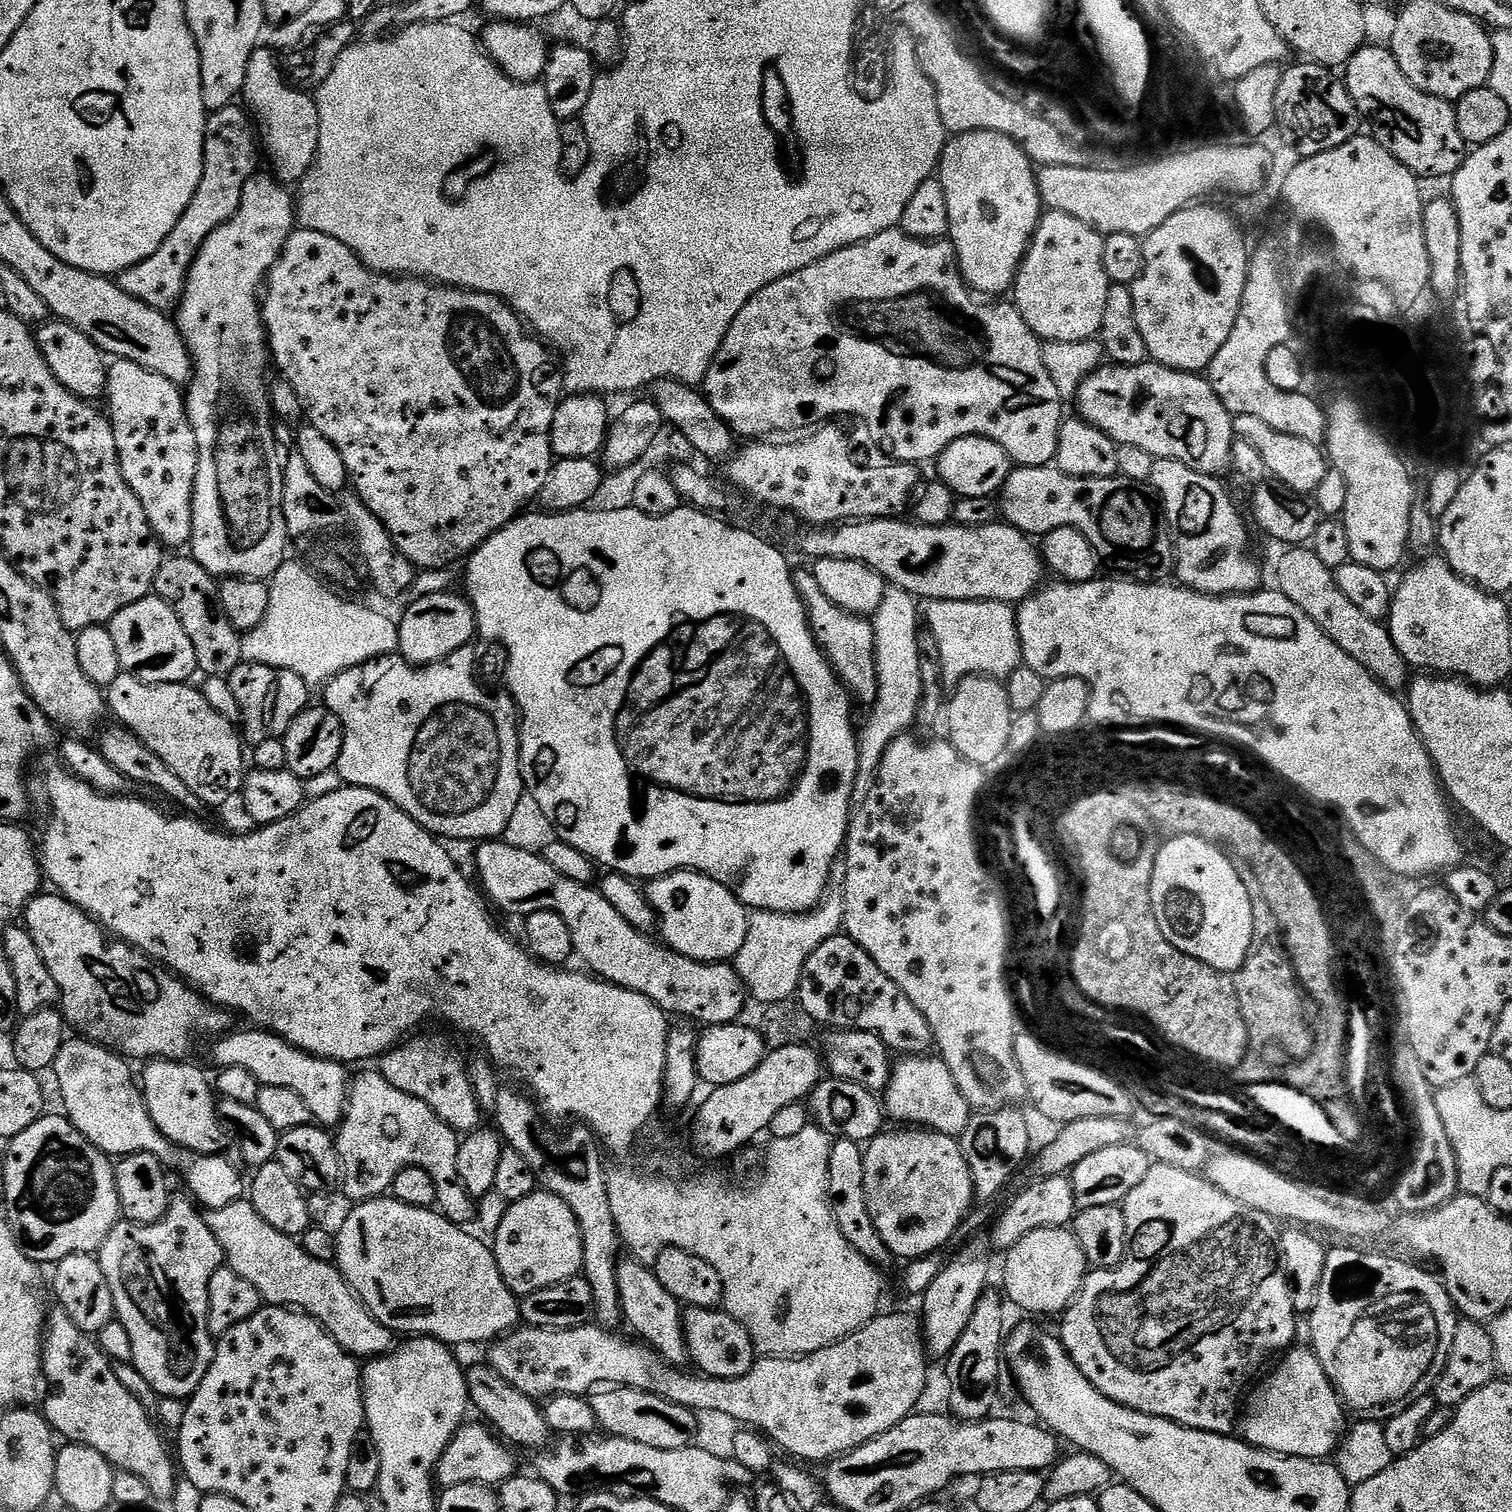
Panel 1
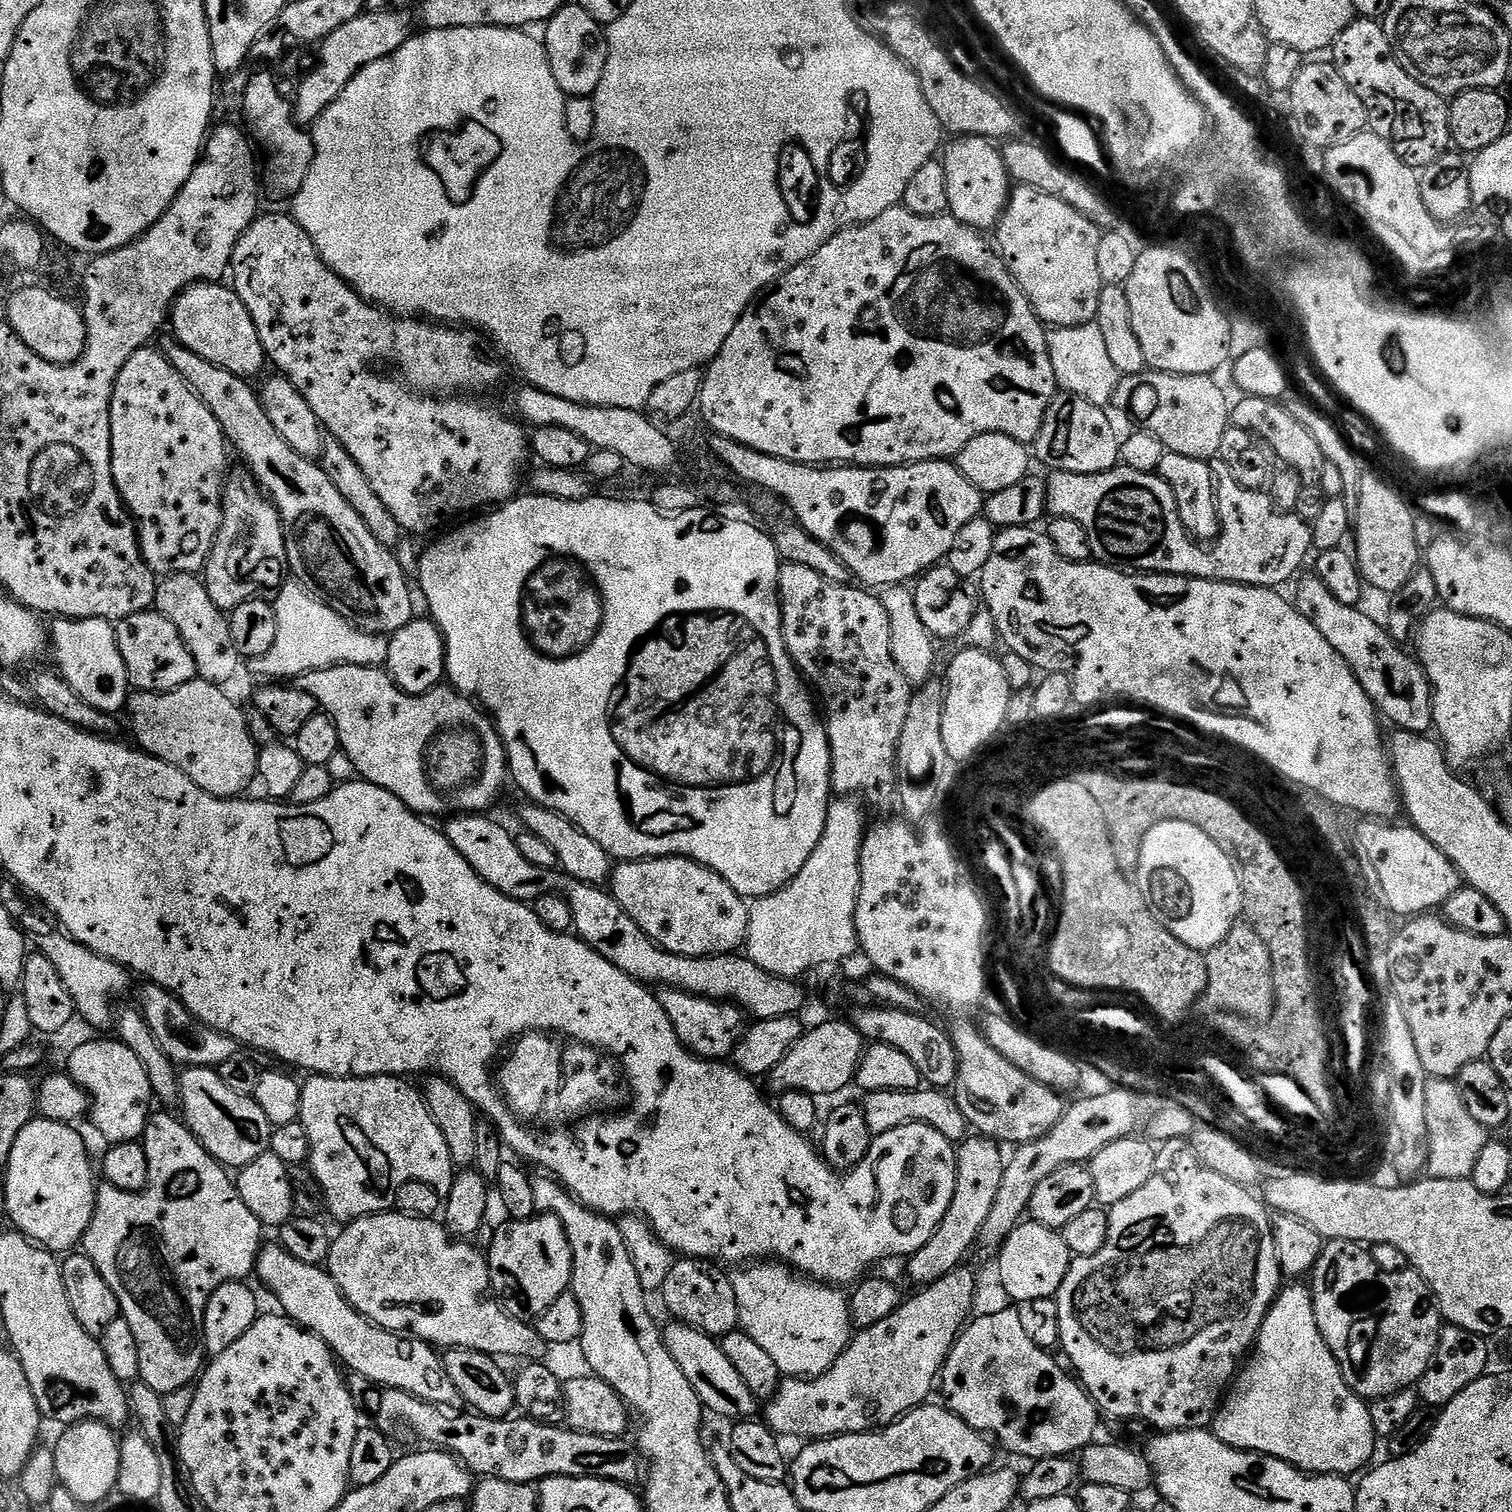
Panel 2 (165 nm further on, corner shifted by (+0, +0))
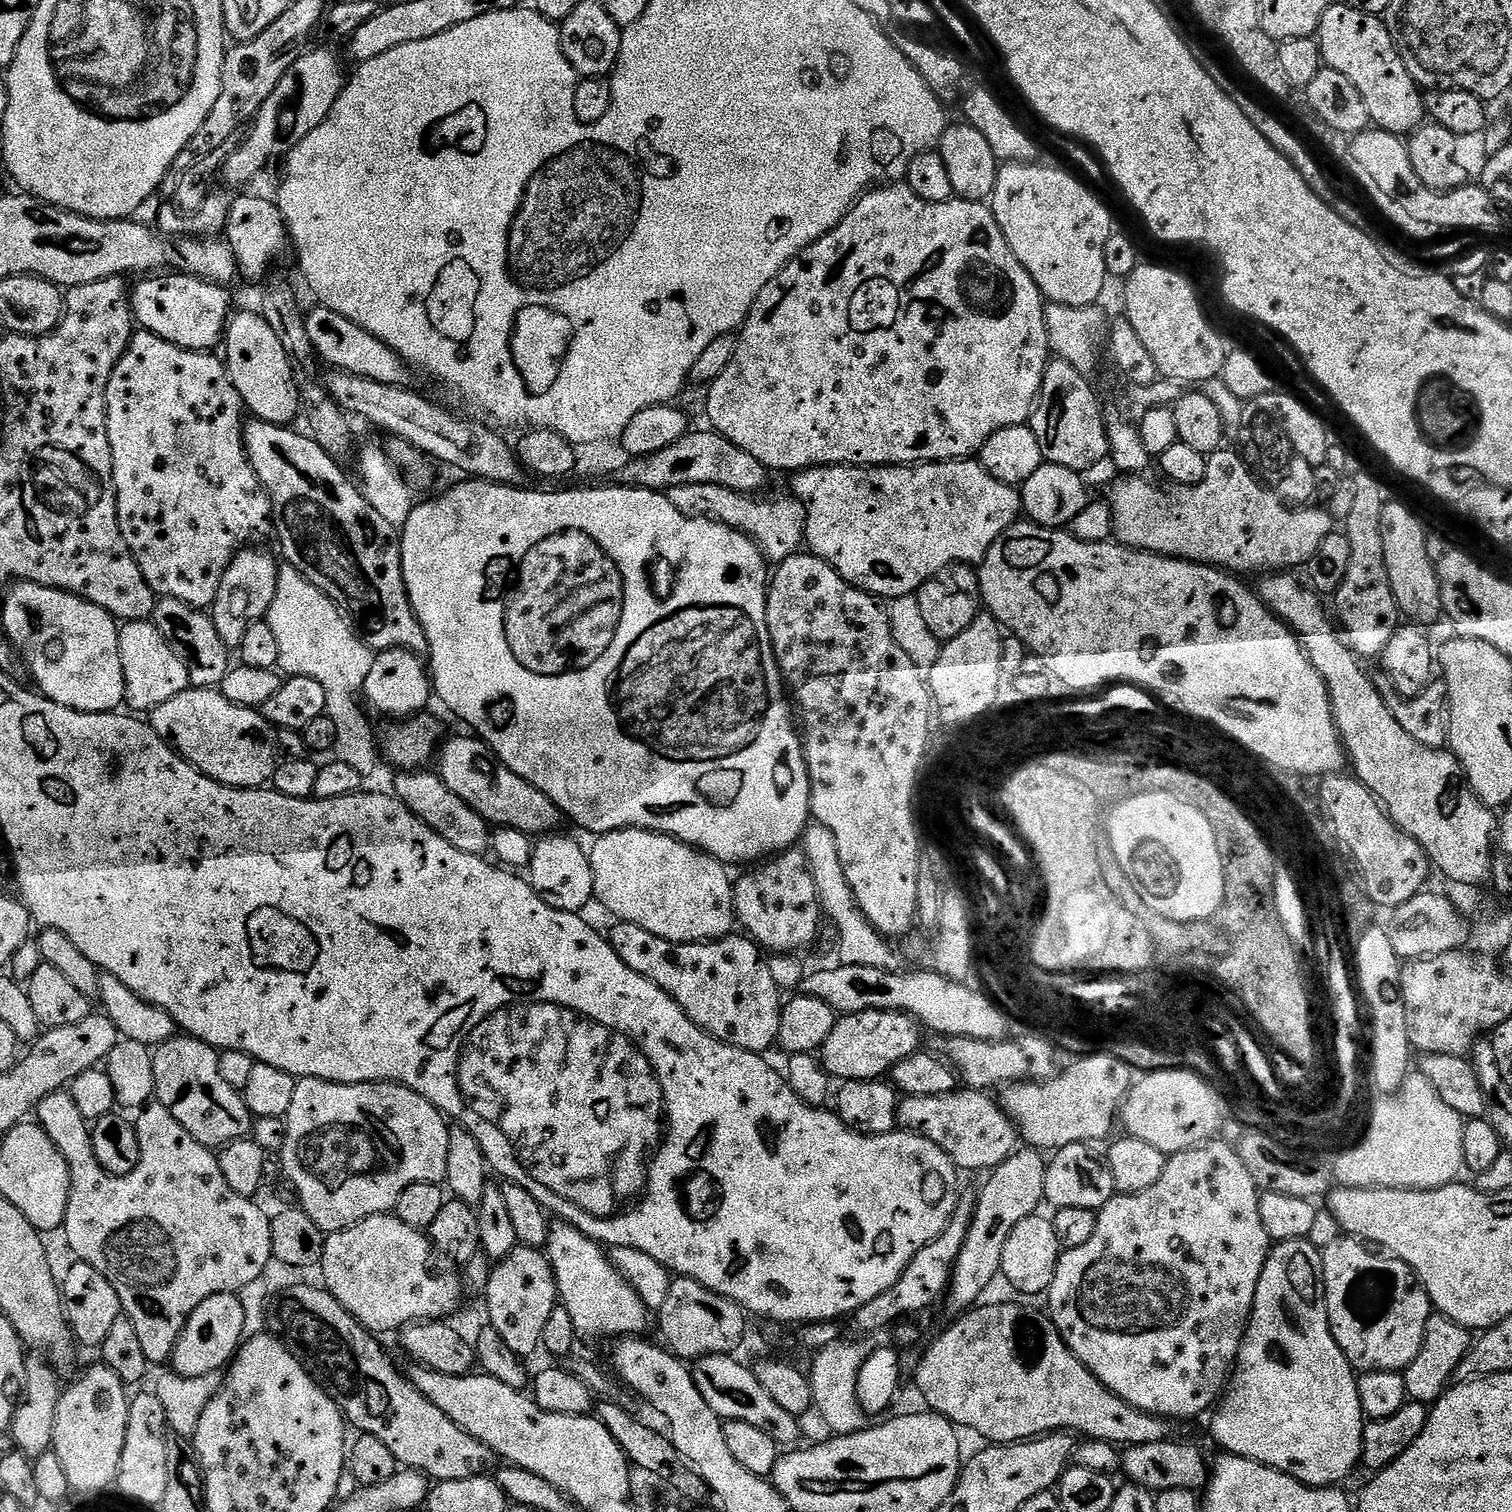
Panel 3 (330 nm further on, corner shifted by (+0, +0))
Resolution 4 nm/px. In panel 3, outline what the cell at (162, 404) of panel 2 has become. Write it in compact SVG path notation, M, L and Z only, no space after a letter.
M137 331L122 354L118 366L114 366L114 374L110 374L110 382L106 390L106 426L112 451L112 485L116 487L116 517L120 523L120 533L134 558L138 562L138 570L142 570L142 578L151 586L157 597L186 602L192 608L211 609L214 598L218 594L218 586L222 582L222 574L230 566L230 562L249 543L251 536L269 535L273 527L272 503L266 490L260 485L258 474L254 474L254 466L250 466L248 455L244 449L244 425L246 409L240 400L238 390L228 377L225 361L211 351L191 352L179 348L176 344L158 338L153 332Z

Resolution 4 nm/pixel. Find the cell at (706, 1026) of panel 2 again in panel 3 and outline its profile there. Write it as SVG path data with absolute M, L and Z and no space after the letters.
M623 922L613 923L612 933L606 939L612 945L614 954L630 966L642 978L654 982L706 1034L718 1038L718 1042L726 1042L735 1048L757 1054L767 1053L767 1048L778 1041L780 1029L780 1010L782 1007L782 989L774 982L774 974L770 974L770 966L765 953L761 951L755 940L747 935L729 934L723 940L705 940L703 944L679 944L666 942L666 938L658 938L658 934L650 934L650 930L642 930L642 926L634 926Z

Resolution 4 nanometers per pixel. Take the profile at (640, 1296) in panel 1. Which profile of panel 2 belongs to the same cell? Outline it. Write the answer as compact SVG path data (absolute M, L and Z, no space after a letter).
M668 1322L668 1325L665 1323L662 1331L666 1350L670 1350L670 1358L678 1362L682 1374L686 1374L690 1386L694 1386L694 1394L698 1394L698 1398L709 1413L717 1412L720 1416L729 1416L729 1421L732 1422L739 1422L757 1415L756 1395L750 1390L750 1386L746 1386L746 1382L742 1382L742 1374L734 1370L730 1358L726 1358L717 1337L707 1336L702 1330L679 1322Z

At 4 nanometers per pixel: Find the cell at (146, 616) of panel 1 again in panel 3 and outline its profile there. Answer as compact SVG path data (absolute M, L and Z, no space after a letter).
M130 620L119 625L118 654L122 658L124 675L124 698L129 708L136 714L151 714L164 702L170 702L178 694L189 688L186 666L174 650L162 638L156 625L146 620Z

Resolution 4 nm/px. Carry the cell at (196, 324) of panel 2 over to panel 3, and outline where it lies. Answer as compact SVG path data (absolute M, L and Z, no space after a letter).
M156 274L151 278L144 278L140 285L133 287L130 292L133 321L143 331L153 332L158 338L176 344L191 352L206 352L223 341L224 333L228 327L232 300L228 297L229 289L219 284L211 284L200 280L197 276L183 274Z

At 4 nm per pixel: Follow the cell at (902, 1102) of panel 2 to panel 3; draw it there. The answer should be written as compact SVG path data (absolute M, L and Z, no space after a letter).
M957 1090L933 1096L904 1096L896 1105L896 1123L905 1132L915 1132L934 1142L952 1159L961 1173L981 1172L998 1167L1018 1148L1016 1125L1004 1115L988 1092Z

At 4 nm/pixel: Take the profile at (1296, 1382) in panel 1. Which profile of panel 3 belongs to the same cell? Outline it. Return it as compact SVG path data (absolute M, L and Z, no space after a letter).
M1305 1238L1303 1240L1281 1240L1269 1251L1268 1261L1262 1270L1262 1278L1258 1278L1258 1290L1254 1294L1254 1306L1252 1316L1248 1320L1248 1329L1244 1332L1244 1340L1240 1344L1240 1353L1236 1355L1236 1363L1232 1369L1231 1377L1215 1405L1212 1416L1212 1436L1224 1447L1223 1451L1229 1456L1241 1456L1247 1460L1258 1462L1267 1468L1278 1470L1298 1482L1302 1482L1311 1488L1330 1488L1343 1485L1343 1480L1355 1470L1356 1464L1361 1463L1362 1438L1364 1437L1364 1425L1366 1417L1362 1410L1362 1402L1358 1402L1358 1379L1346 1354L1338 1346L1338 1342L1332 1333L1332 1327L1328 1321L1328 1307L1324 1304L1322 1285L1324 1271L1322 1270L1321 1249L1314 1247Z

